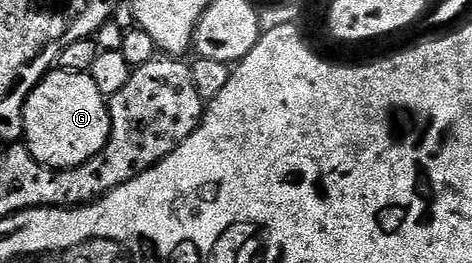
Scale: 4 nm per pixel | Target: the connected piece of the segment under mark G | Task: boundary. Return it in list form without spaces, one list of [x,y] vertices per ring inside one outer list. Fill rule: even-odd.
[[[55,68],[36,84],[22,113],[24,145],[41,166],[70,170],[92,160],[104,148],[110,135],[110,107],[107,95],[96,88],[89,72]]]

